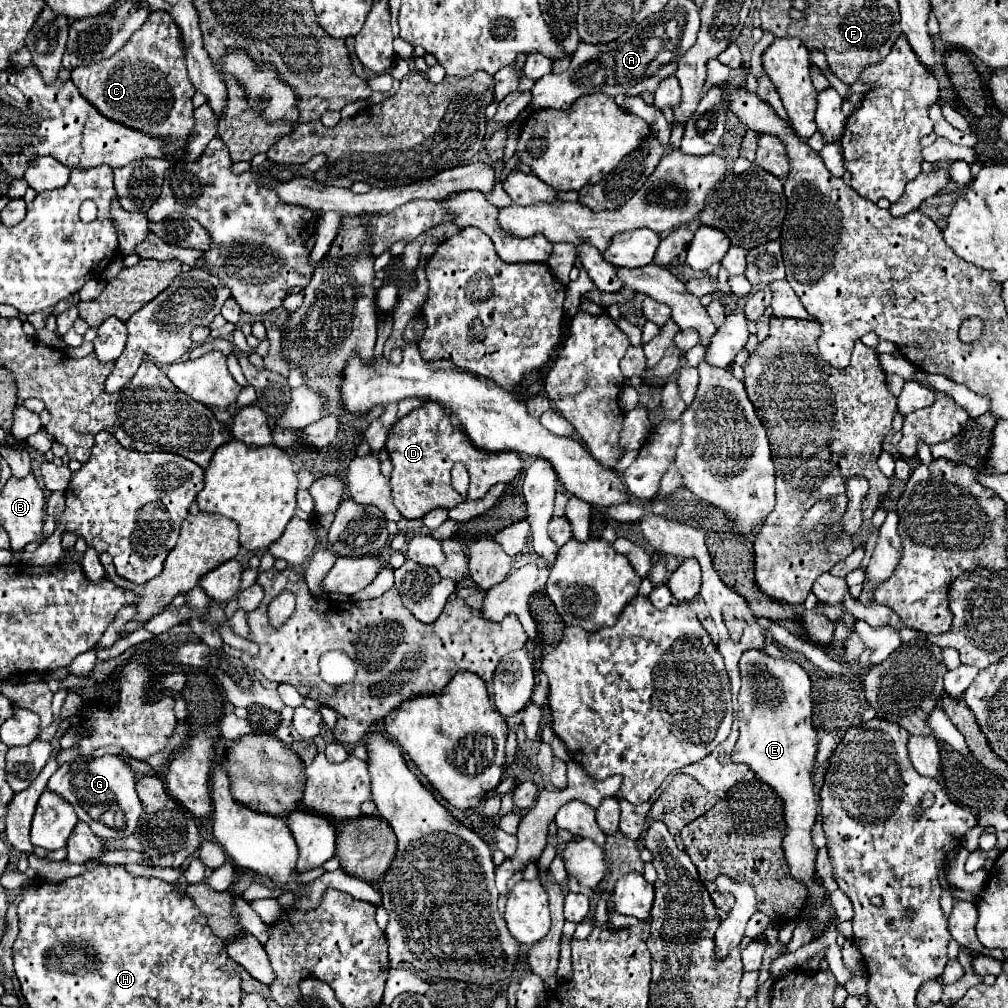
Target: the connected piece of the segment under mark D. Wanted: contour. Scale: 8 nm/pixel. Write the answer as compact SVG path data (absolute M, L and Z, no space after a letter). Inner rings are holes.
M424 403L422 407L410 411L406 417L398 419L388 433L386 451L394 465L390 477L392 499L396 509L406 519L420 519L438 507L452 509L464 501L482 499L492 485L510 483L516 479L524 465L518 453L486 453L474 447L462 429L452 427L446 411L438 407L438 403ZM456 463L462 463L470 473L470 487L466 495L456 493L450 483L450 471Z

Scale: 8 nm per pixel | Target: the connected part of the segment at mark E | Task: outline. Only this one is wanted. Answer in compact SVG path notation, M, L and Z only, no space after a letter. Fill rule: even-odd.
M758 649L744 651L740 659L742 687L738 695L738 727L740 737L732 751L734 763L746 763L764 783L774 787L774 791L784 801L786 837L784 853L790 867L790 875L808 885L808 901L820 899L822 891L814 885L814 863L816 847L810 839L814 819L818 815L812 767L816 755L816 731L812 727L812 701L810 701L810 677L792 659L774 659ZM758 691L770 691L770 697L760 701Z

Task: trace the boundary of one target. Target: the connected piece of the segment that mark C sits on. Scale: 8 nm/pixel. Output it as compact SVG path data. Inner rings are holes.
M152 11L148 21L110 59L72 69L72 83L108 119L158 135L166 139L166 151L182 155L194 125L192 95L196 91L186 73L180 31L164 11Z

